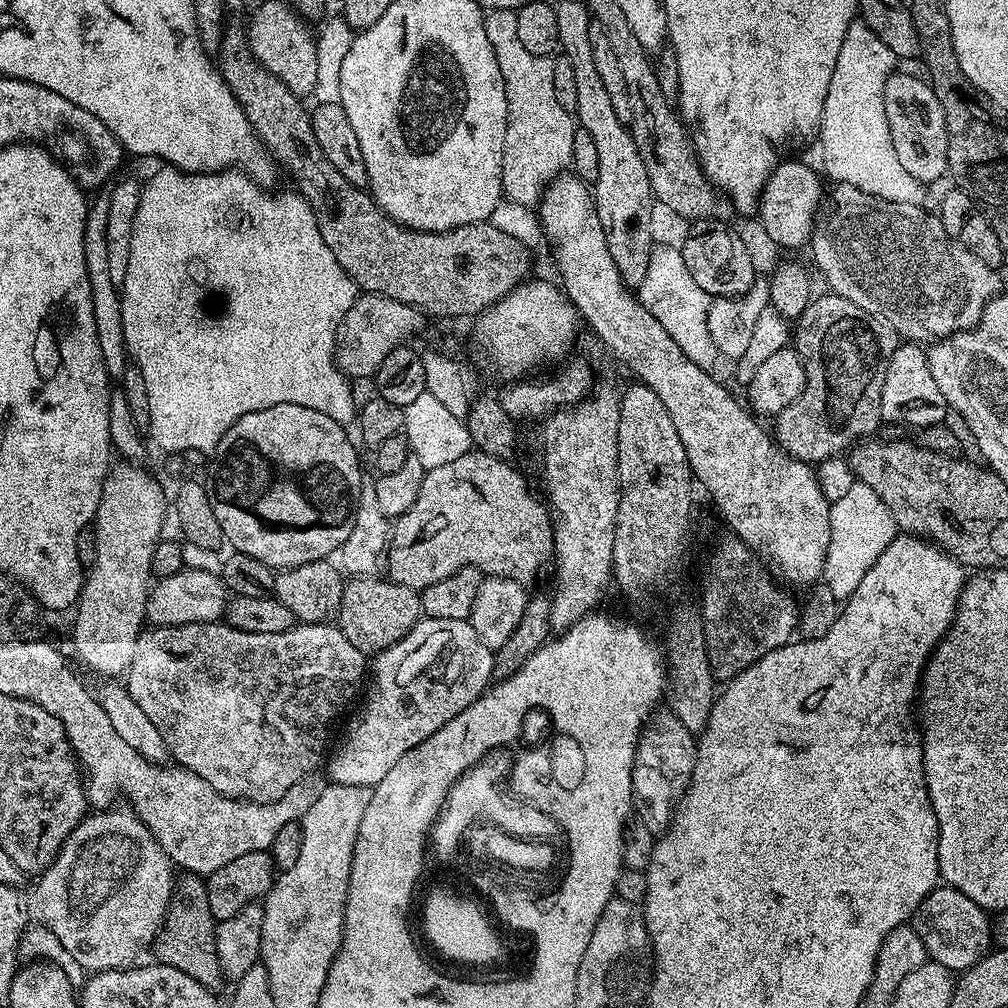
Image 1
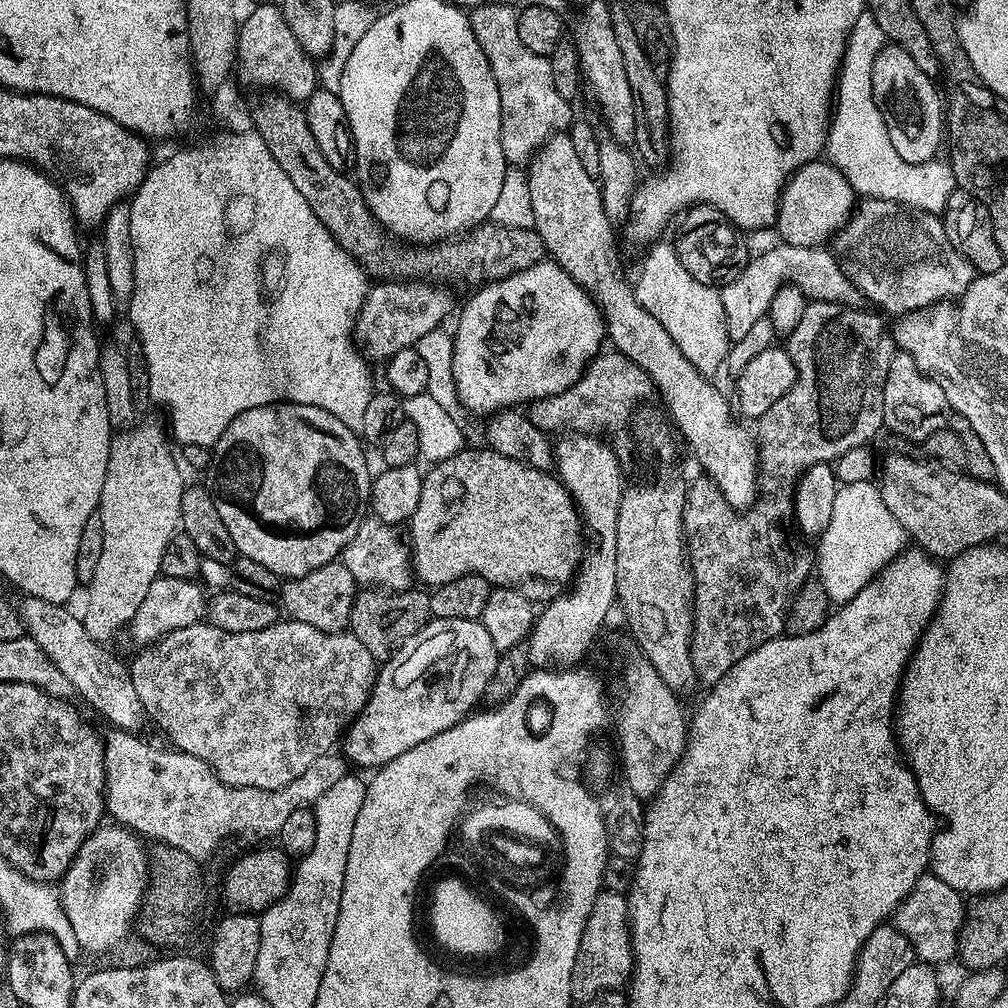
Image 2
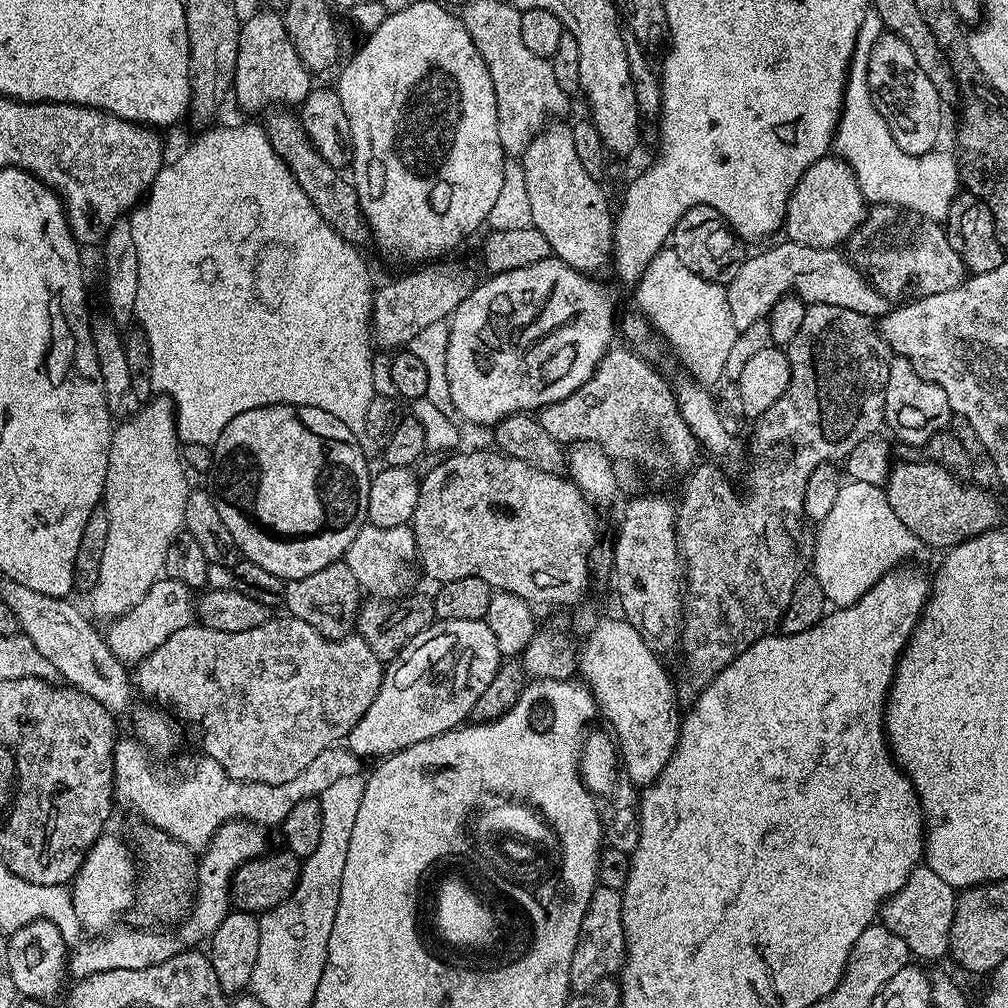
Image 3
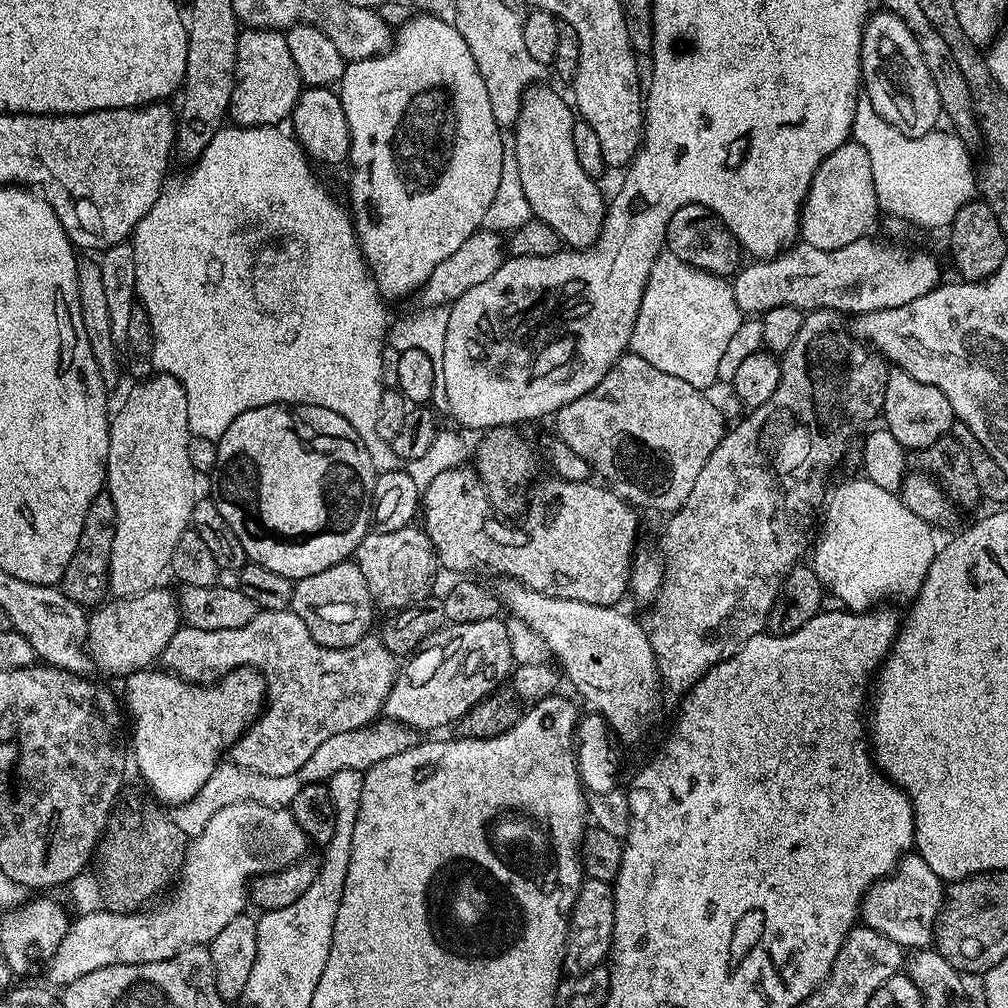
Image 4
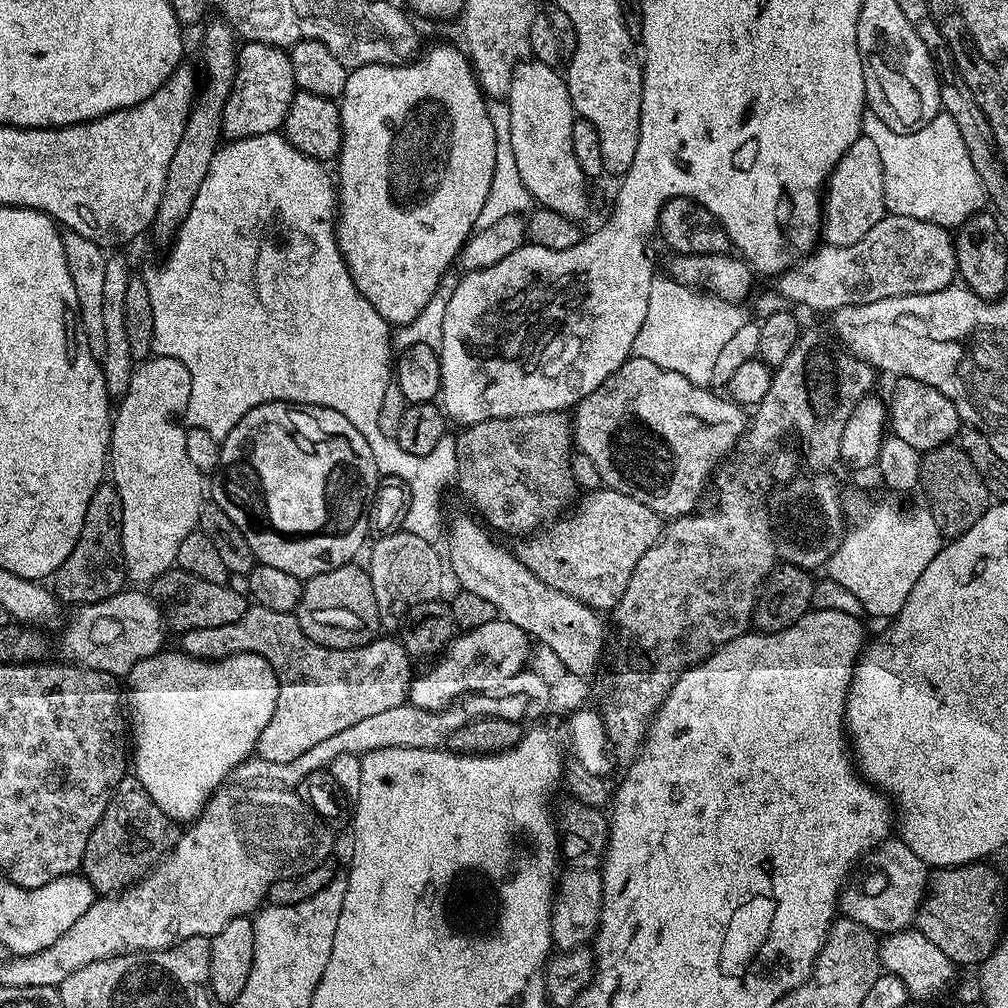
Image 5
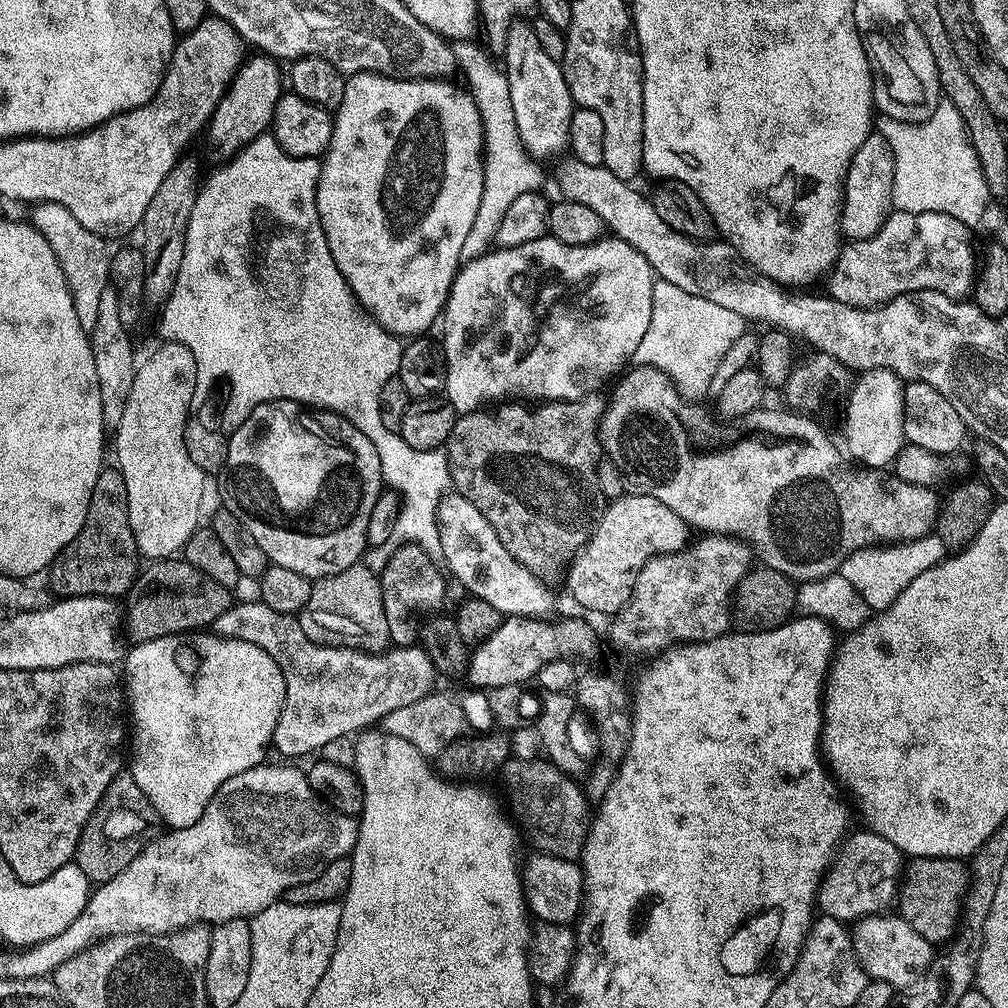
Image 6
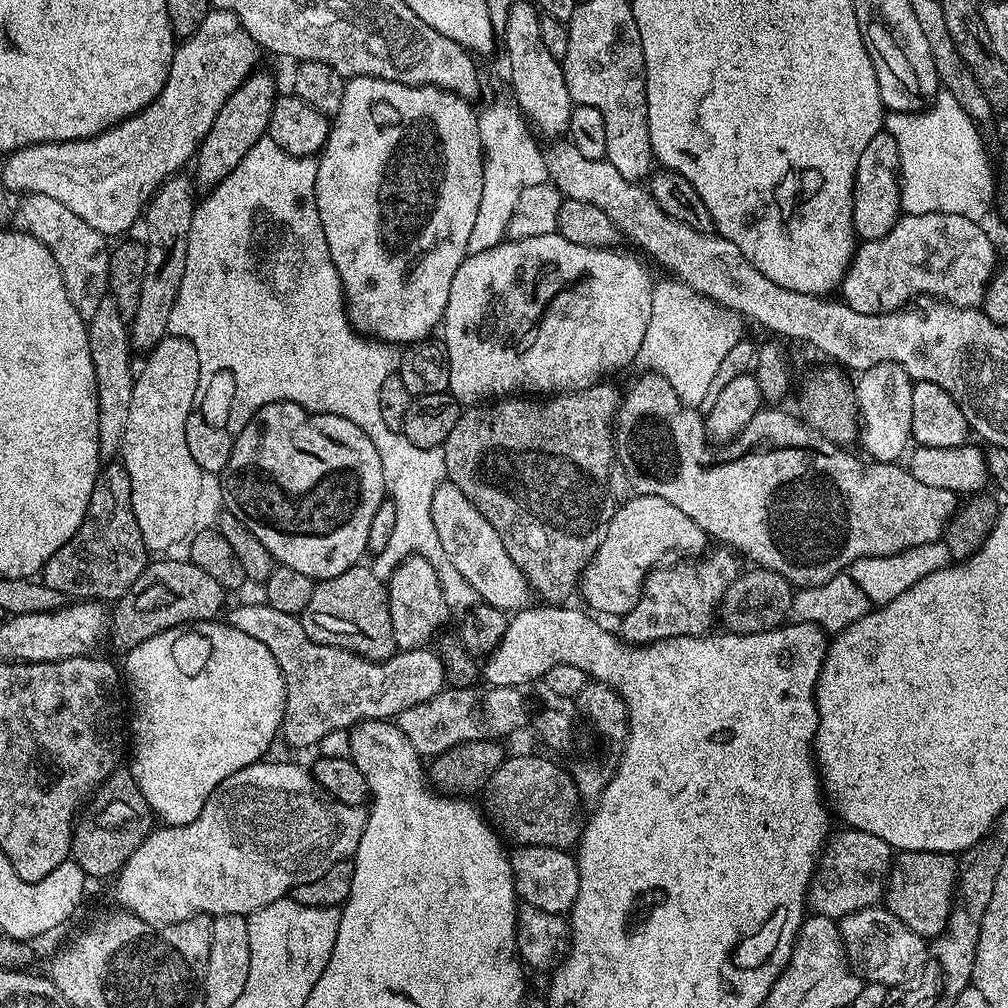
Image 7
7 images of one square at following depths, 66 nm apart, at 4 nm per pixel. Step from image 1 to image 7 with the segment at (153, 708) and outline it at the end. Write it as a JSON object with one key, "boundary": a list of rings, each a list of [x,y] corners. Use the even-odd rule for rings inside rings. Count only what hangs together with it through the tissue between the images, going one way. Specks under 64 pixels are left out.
{"boundary":[[[267,602],[259,603],[238,605],[232,613],[227,613],[226,623],[232,628],[242,630],[242,634],[250,634],[250,638],[258,638],[258,642],[262,642],[262,646],[266,646],[266,650],[274,654],[286,682],[282,740],[296,748],[319,745],[326,734],[339,728],[351,729],[361,720],[388,720],[398,717],[402,710],[410,710],[410,706],[418,706],[418,702],[434,698],[446,687],[443,662],[431,647],[415,648],[409,652],[400,650],[388,660],[367,660],[344,648],[314,643],[300,625],[300,616],[282,614],[282,610],[274,610]]]}

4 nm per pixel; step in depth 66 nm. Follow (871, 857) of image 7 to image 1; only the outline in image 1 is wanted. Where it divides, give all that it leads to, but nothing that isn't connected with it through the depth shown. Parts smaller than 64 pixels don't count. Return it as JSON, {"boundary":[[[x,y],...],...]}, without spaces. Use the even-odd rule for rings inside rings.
{"boundary":[[[936,887],[920,903],[910,924],[916,929],[918,938],[922,938],[928,959],[946,966],[953,974],[965,972],[970,966],[977,964],[994,944],[989,913],[956,888]]]}

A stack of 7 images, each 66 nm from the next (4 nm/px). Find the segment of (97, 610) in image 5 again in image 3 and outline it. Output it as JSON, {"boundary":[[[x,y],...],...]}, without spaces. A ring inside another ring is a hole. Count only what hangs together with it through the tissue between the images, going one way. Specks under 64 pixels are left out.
{"boundary":[[[161,578],[146,590],[146,598],[138,602],[124,616],[115,617],[107,625],[106,639],[108,649],[126,666],[135,666],[145,660],[170,634],[178,634],[186,626],[194,623],[196,605],[194,603],[193,589],[183,585],[182,582]]]}

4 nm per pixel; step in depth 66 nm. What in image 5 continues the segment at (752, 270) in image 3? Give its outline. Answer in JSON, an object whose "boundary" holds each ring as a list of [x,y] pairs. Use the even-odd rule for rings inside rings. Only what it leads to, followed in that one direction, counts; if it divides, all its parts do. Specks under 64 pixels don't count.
{"boundary":[[[886,214],[866,238],[841,248],[817,247],[793,268],[780,273],[778,282],[786,299],[832,314],[842,306],[869,304],[878,302],[878,298],[951,288],[957,276],[956,246],[949,229],[929,220]]]}

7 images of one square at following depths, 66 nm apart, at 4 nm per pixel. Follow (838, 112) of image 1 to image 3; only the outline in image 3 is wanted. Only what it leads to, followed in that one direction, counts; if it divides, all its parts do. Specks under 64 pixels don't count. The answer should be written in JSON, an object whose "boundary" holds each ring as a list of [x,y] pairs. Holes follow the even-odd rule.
{"boundary":[[[870,10],[866,18],[862,18],[852,63],[848,65],[848,81],[844,84],[844,109],[836,125],[834,148],[840,159],[852,167],[854,178],[869,205],[896,204],[931,220],[944,222],[947,221],[948,211],[960,184],[960,172],[956,169],[955,159],[948,158],[944,168],[936,168],[935,151],[925,156],[906,154],[898,142],[894,142],[890,126],[886,126],[886,118],[878,114],[878,106],[874,106],[872,101],[868,85],[868,55],[884,31],[882,18],[878,18],[875,10]]]}

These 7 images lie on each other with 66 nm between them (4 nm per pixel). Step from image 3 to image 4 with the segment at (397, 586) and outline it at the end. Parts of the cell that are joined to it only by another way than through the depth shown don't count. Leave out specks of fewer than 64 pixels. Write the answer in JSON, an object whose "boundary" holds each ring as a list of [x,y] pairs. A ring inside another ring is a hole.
{"boundary":[[[420,526],[389,532],[369,531],[356,547],[354,563],[362,570],[362,578],[366,578],[372,603],[377,609],[399,610],[415,605],[433,591],[432,579],[438,573],[436,551]]]}

